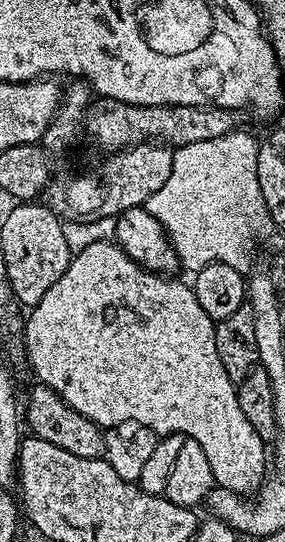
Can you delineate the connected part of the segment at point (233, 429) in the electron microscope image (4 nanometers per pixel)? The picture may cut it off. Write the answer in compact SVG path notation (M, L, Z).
M115 240L96 242L85 250L78 251L66 267L66 271L62 271L62 279L58 279L58 283L54 283L54 287L50 287L50 291L42 295L38 304L31 306L29 313L32 314L23 322L22 348L26 354L26 365L32 368L32 373L36 376L35 380L39 384L50 387L67 405L74 407L78 415L90 419L101 429L106 430L118 423L133 421L150 427L150 431L158 435L180 433L187 440L198 443L198 447L202 447L206 455L206 463L210 463L210 471L219 488L245 495L255 494L266 480L266 472L264 473L266 442L260 438L258 431L254 431L254 427L250 427L242 407L238 407L237 382L232 381L230 375L226 375L226 367L222 367L222 359L218 359L218 346L214 344L216 322L210 319L210 315L206 315L206 311L202 311L191 284L183 285L182 282L175 281L176 279L172 275L149 273L147 269L131 261L126 251L122 251Z

